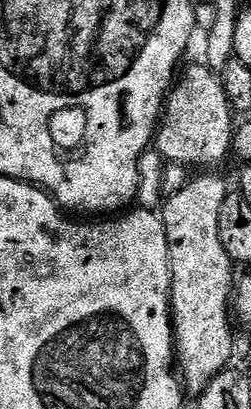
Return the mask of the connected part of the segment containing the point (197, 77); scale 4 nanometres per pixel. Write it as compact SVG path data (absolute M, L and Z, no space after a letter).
M205 64L194 65L183 77L181 74L171 90L156 133L155 148L169 162L202 167L198 169L214 169L228 153L231 154L234 132L232 117L234 110L219 74Z

